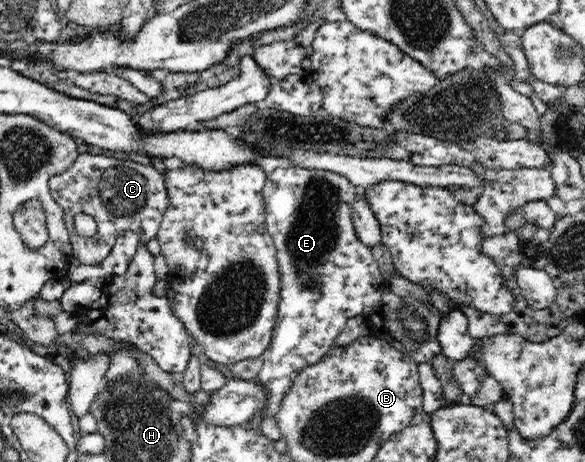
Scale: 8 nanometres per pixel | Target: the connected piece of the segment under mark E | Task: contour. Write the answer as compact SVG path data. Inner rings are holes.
M280 166L267 176L261 192L265 202L264 228L271 234L277 248L281 295L273 336L262 354L263 366L255 379L268 389L268 404L259 411L257 419L248 422L247 427L261 431L261 419L275 416L294 378L330 352L334 340L342 334L350 318L373 312L381 302L382 294L390 290L389 280L380 270L371 247L360 241L355 231L352 209L358 190L343 174L327 170Z

